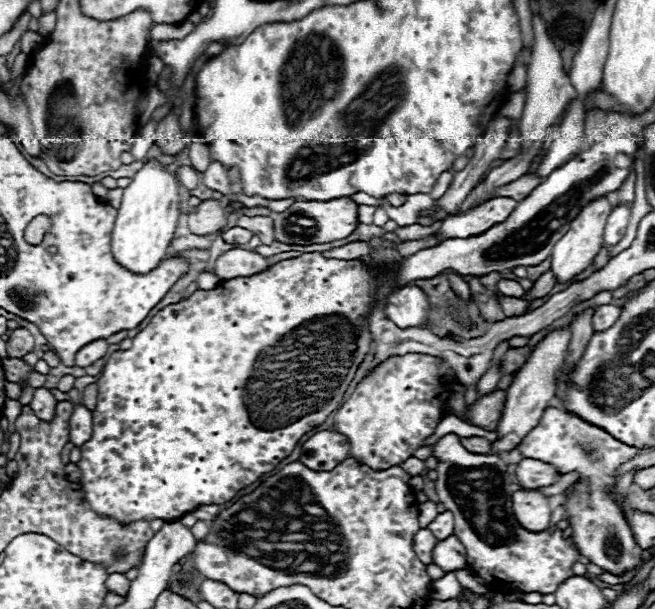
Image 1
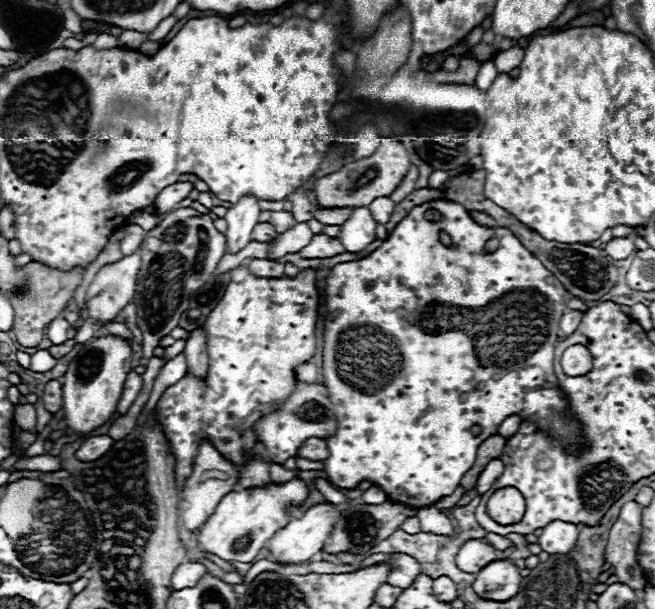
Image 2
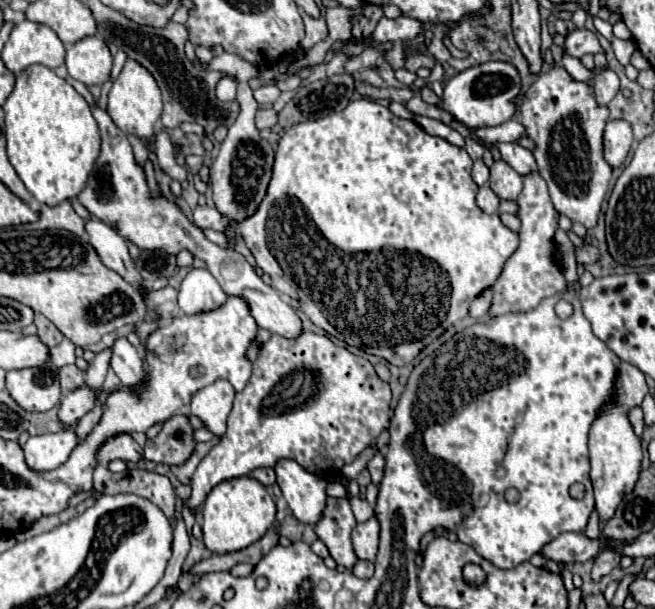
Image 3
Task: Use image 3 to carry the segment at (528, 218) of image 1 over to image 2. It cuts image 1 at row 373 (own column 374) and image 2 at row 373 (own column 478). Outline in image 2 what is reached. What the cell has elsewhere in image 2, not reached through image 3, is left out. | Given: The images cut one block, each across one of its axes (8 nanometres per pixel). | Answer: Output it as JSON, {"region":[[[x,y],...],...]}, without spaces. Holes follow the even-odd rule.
{"region":[[[238,266],[231,270],[231,280],[224,290],[218,306],[208,314],[206,334],[208,334],[208,356],[210,368],[206,384],[186,374],[180,382],[166,388],[162,398],[158,400],[158,422],[164,426],[166,436],[172,444],[172,452],[176,456],[176,484],[178,490],[182,482],[192,472],[192,460],[196,456],[198,442],[202,438],[212,440],[212,444],[230,460],[240,466],[246,458],[246,452],[252,454],[258,444],[252,426],[264,414],[270,414],[280,408],[290,392],[294,390],[294,366],[310,360],[316,354],[316,328],[318,318],[318,290],[316,290],[316,274],[314,270],[302,270],[296,278],[256,278],[250,274],[246,266]]]}

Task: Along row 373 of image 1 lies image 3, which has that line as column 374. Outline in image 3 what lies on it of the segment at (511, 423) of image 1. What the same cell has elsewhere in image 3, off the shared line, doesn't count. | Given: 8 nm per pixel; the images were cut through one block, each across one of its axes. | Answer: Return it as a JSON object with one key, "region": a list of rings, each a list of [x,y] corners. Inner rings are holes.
{"region":[[[370,518],[368,522],[356,524],[356,528],[352,530],[352,544],[354,544],[354,552],[360,560],[370,560],[374,562],[376,552],[378,552],[378,520]]]}

